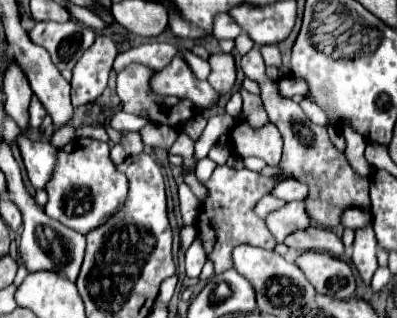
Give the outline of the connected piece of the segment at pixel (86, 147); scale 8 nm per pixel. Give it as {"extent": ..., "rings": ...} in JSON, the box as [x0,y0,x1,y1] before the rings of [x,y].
{"extent":[44,137,128,235],"rings":[[[74,137],[70,143],[58,149],[54,173],[48,181],[46,193],[48,203],[44,211],[52,219],[86,235],[90,229],[104,223],[110,215],[116,213],[116,209],[124,205],[124,199],[128,195],[128,179],[112,163],[108,143],[88,137]]]}

